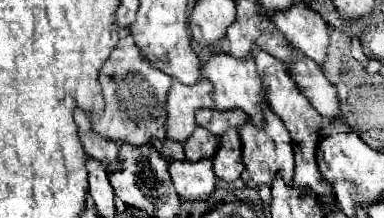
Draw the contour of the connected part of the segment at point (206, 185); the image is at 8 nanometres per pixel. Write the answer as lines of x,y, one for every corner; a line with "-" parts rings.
170,159
168,171
178,195
186,199
206,199
216,185
210,159
200,159
200,161

